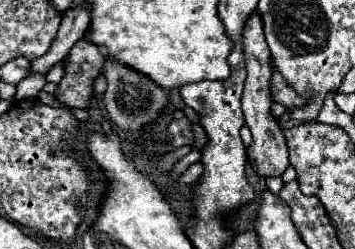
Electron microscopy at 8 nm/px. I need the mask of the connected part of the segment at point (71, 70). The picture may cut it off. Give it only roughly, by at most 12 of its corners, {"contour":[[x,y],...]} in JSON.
{"contour":[[78,41],[56,97],[66,107],[88,107],[104,55]]}

